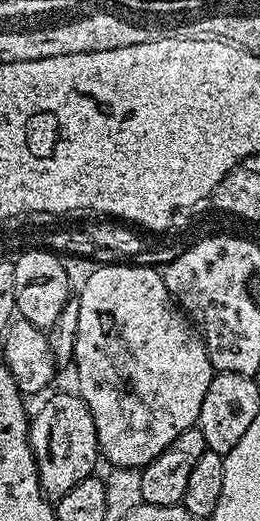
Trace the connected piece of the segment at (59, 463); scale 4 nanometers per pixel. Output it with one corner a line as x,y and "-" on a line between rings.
77,393
72,395
50,394
45,404
32,416
29,424
29,444
33,450
33,461
37,465
37,476
42,492
50,500
61,499
79,481
94,474
93,466
99,462
99,450
95,421
91,409

